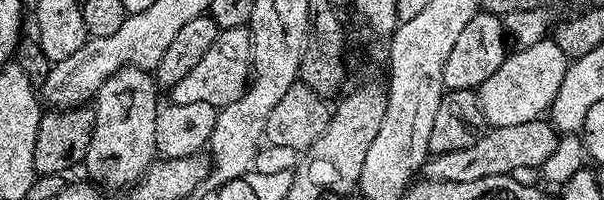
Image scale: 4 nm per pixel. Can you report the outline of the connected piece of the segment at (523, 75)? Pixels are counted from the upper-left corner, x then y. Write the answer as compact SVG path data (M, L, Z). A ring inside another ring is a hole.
M551 38L513 51L506 55L503 66L499 66L499 70L495 70L495 74L491 74L491 78L482 83L477 92L486 125L495 128L519 126L523 122L542 117L550 109L571 63L569 57L563 54L563 50L559 50L559 46Z

